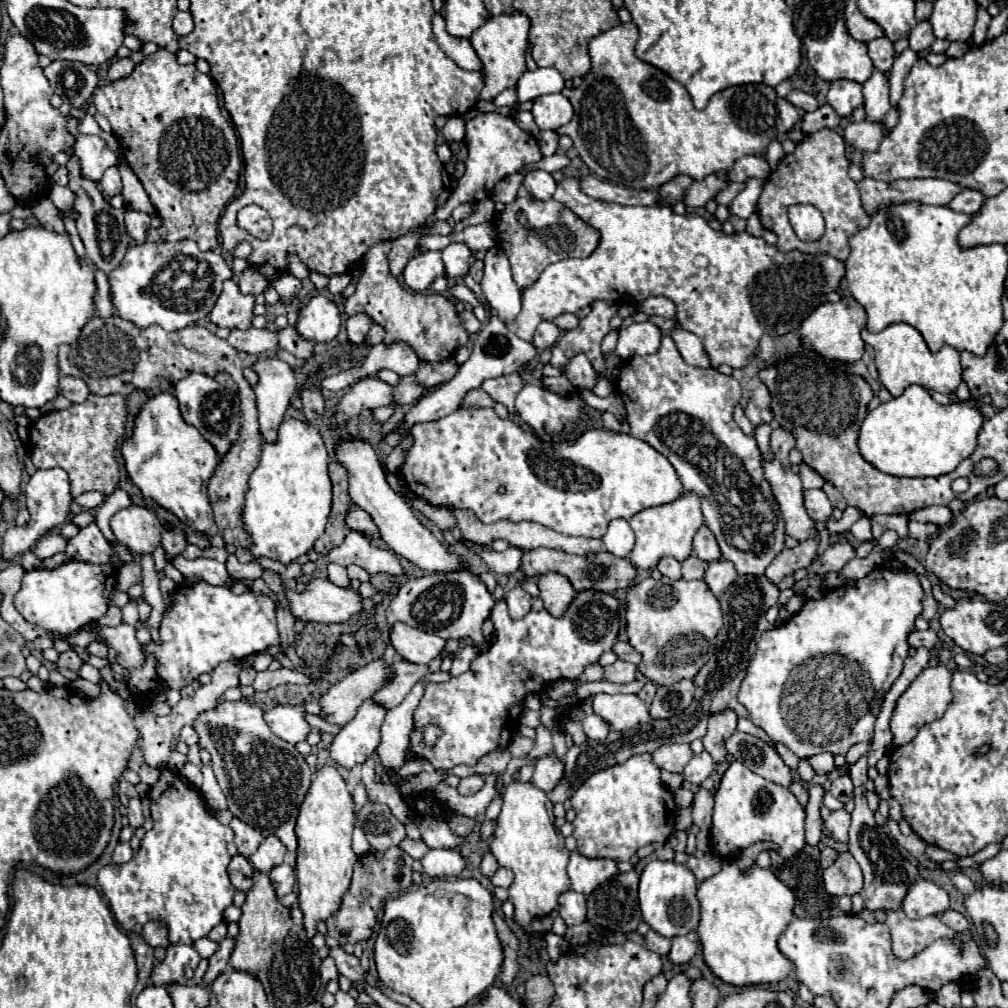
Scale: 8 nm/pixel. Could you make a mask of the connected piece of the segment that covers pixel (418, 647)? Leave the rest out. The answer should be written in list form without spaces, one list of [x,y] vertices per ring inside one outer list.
[[[401,622],[393,626],[389,638],[397,648],[397,654],[401,654],[413,664],[429,664],[433,658],[441,654],[441,650],[447,644],[447,640],[437,634],[429,634]]]

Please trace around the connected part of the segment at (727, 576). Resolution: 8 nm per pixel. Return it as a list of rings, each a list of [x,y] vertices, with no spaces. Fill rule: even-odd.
[[[727,560],[711,562],[707,568],[707,574],[705,574],[705,582],[715,596],[723,594],[735,582],[735,578],[737,578],[737,572],[735,572],[733,564],[729,564]]]

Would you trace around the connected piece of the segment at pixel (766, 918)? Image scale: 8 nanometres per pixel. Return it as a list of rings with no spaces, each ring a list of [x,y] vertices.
[[[725,860],[719,874],[699,884],[697,900],[701,904],[701,922],[697,934],[703,946],[703,960],[721,982],[731,986],[773,984],[785,980],[793,972],[793,964],[779,952],[777,940],[793,918],[795,896],[769,868],[751,866],[749,870],[741,872],[735,862]]]

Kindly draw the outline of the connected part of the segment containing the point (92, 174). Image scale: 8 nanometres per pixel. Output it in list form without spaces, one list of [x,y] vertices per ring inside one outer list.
[[[76,118],[69,119],[69,130],[77,136],[77,144],[73,146],[79,162],[81,162],[81,176],[93,182],[99,182],[103,172],[119,162],[119,154],[111,152],[107,144],[99,136],[85,136],[77,132]]]

